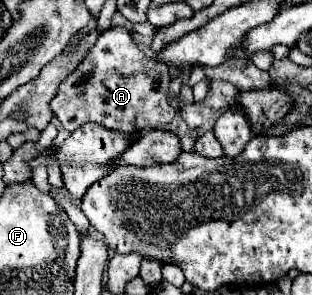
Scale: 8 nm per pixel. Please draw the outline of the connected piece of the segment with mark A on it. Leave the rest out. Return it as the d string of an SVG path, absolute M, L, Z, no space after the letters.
M115 27L99 35L85 61L59 85L51 109L63 129L71 133L83 123L99 123L111 131L133 135L173 121L169 83L169 69L155 63L155 53L143 53L123 27Z

